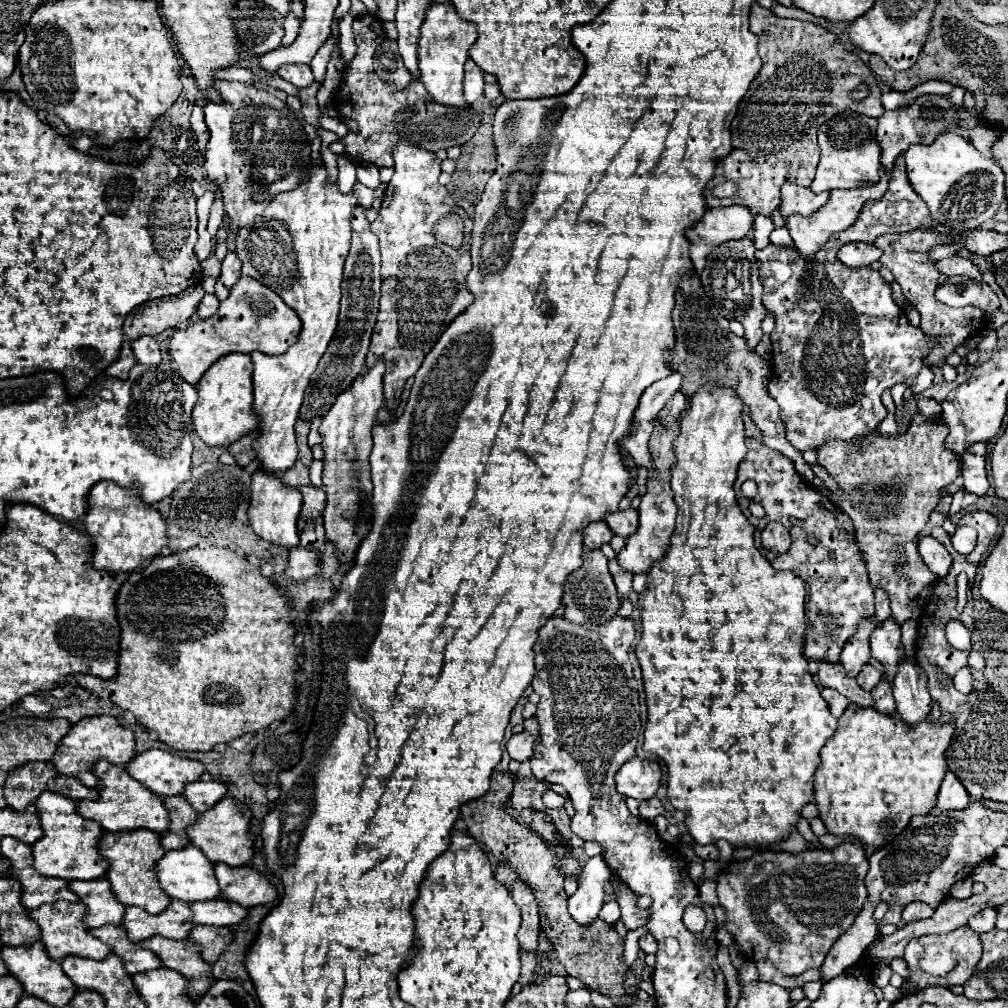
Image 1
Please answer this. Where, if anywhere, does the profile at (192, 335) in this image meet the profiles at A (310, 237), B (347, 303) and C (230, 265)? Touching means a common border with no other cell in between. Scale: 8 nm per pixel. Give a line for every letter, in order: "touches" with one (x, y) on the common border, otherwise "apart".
A: touches (286, 305)
B: apart
C: touches (236, 282)

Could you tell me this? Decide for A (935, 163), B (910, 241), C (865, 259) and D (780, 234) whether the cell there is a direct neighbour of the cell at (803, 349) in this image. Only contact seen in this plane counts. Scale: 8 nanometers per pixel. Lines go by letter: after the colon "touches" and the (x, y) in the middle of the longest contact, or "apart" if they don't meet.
A: touches (914, 190)
B: touches (901, 231)
C: touches (845, 263)
D: touches (781, 245)

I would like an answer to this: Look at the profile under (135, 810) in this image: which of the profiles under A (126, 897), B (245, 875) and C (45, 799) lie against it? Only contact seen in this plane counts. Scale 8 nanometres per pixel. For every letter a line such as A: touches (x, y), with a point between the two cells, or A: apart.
A: touches (132, 830)
B: apart
C: touches (87, 817)

